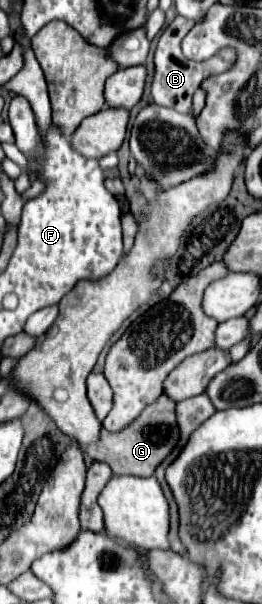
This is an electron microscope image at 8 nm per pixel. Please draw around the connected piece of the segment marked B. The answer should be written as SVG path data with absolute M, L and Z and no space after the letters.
M177 16L167 26L167 30L161 34L161 38L157 42L157 50L155 50L155 78L151 84L151 96L153 96L155 104L173 108L177 112L191 112L193 110L193 94L201 86L201 82L213 74L227 72L237 62L237 52L233 48L223 48L221 52L217 52L213 58L209 58L205 62L193 62L193 60L185 58L181 52L181 40L193 28L193 24L195 22Z

